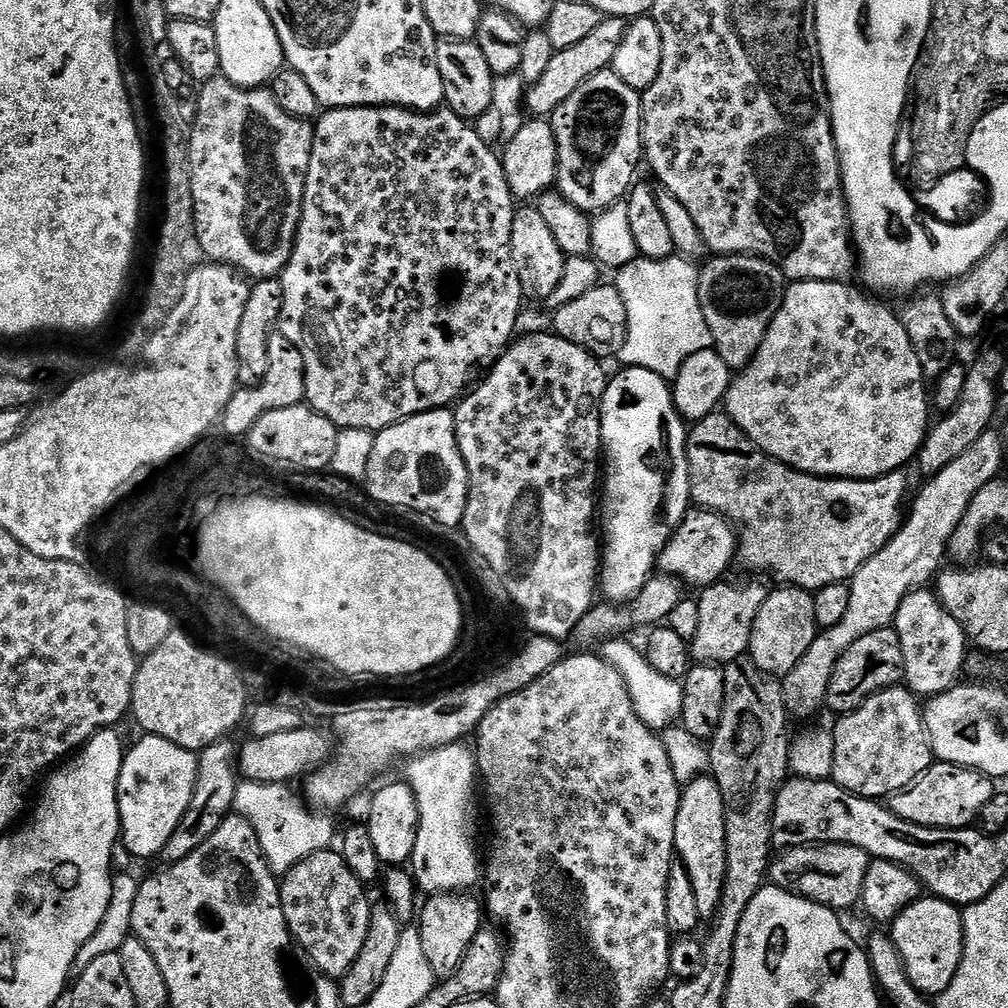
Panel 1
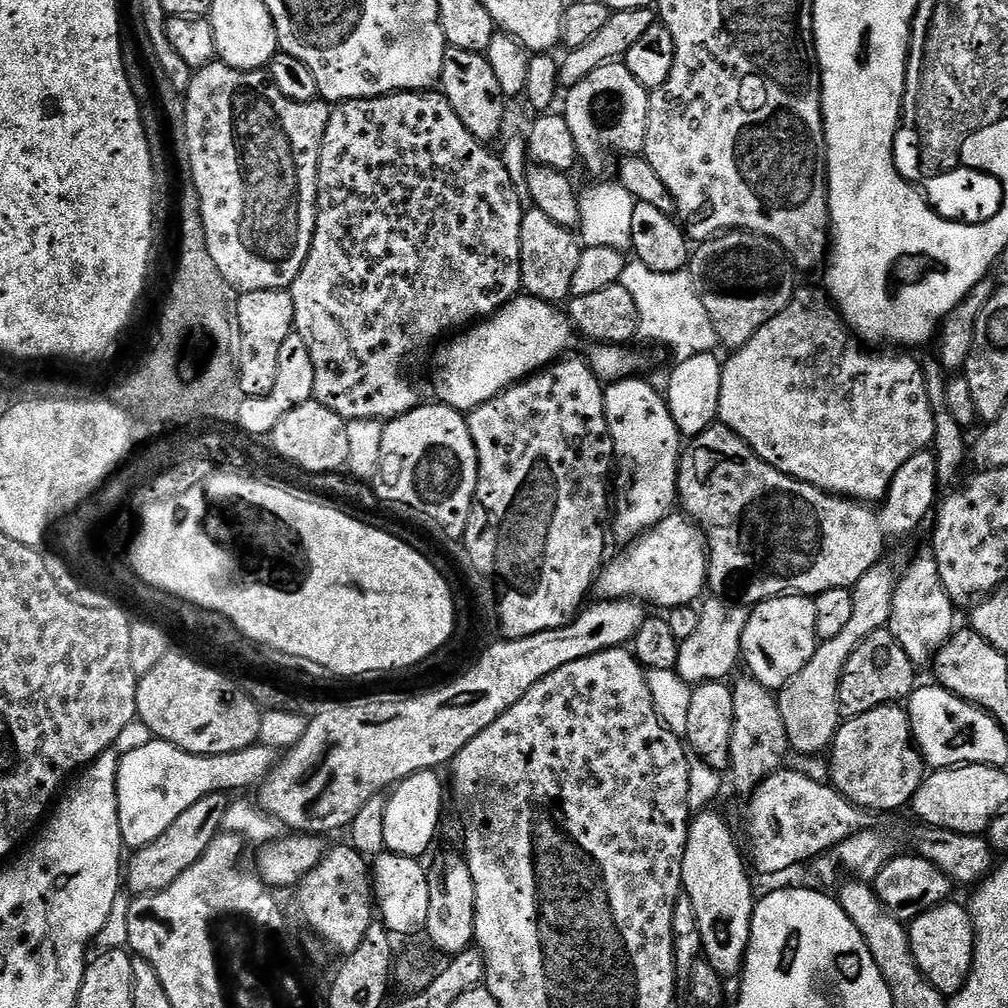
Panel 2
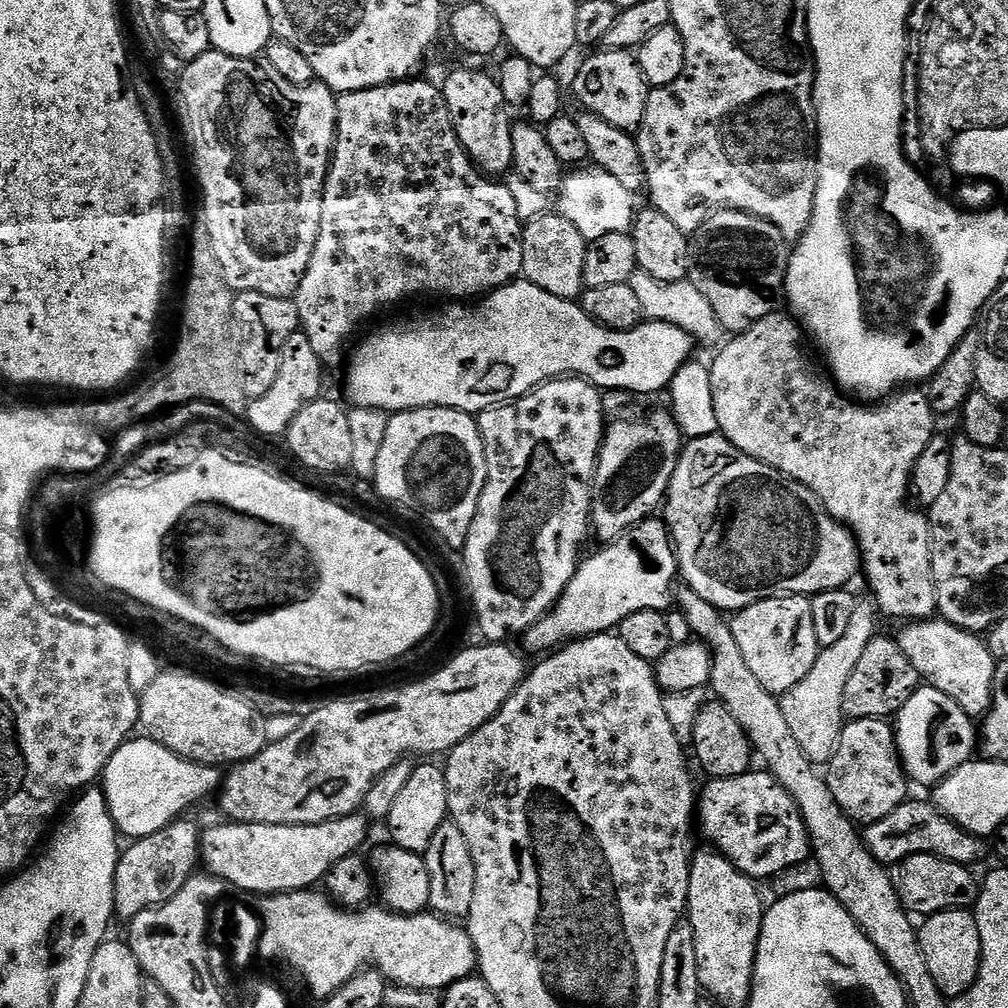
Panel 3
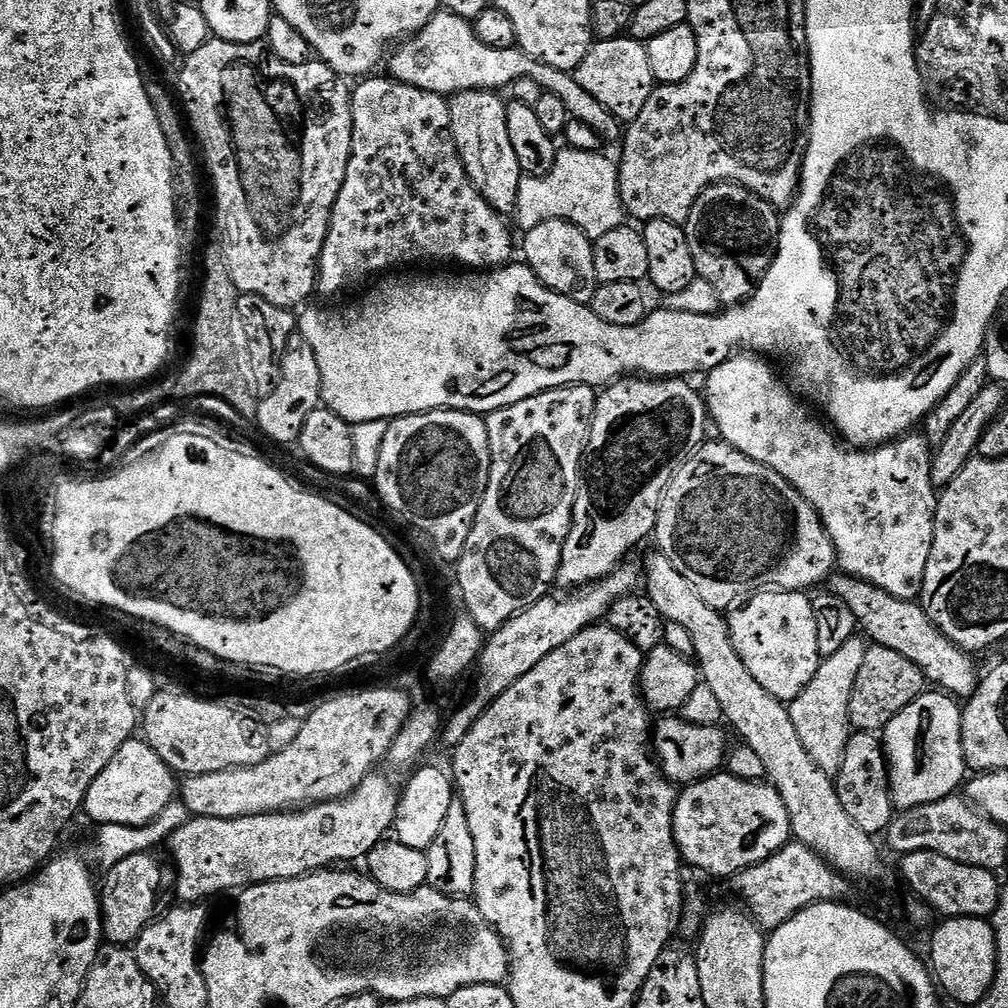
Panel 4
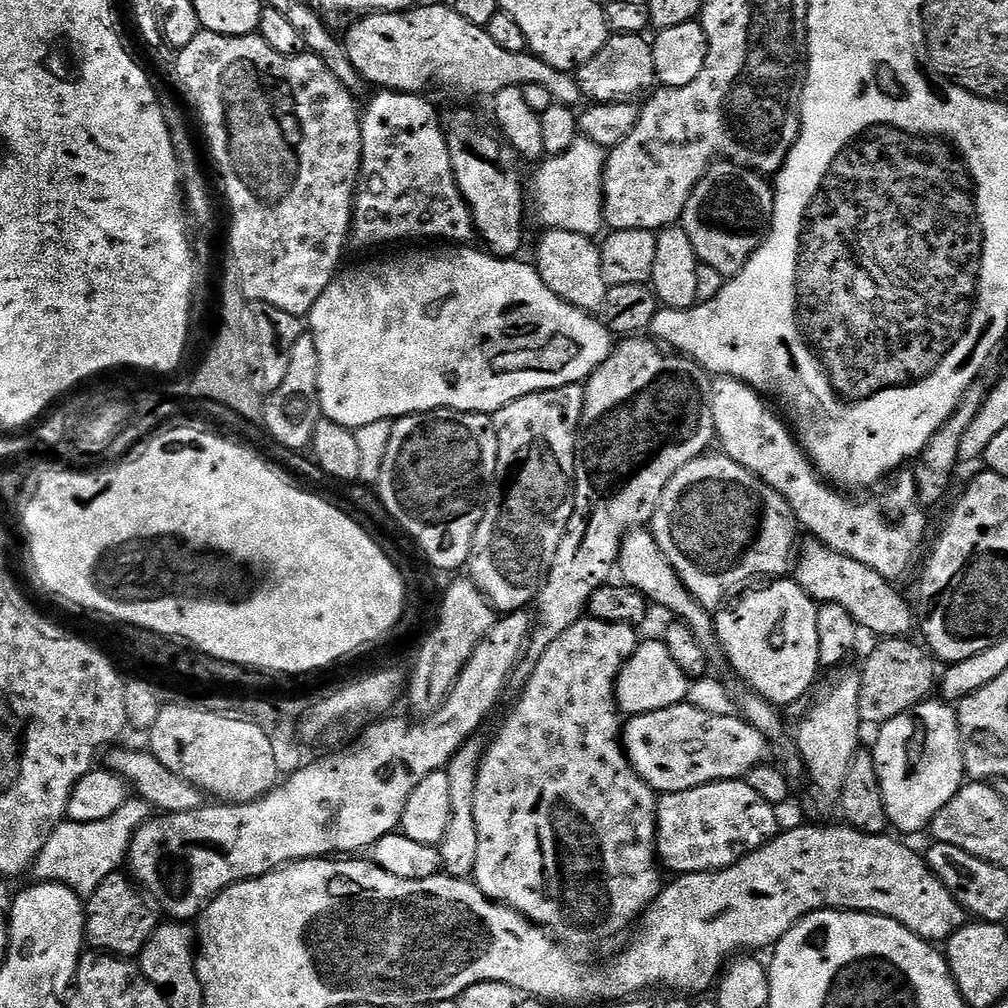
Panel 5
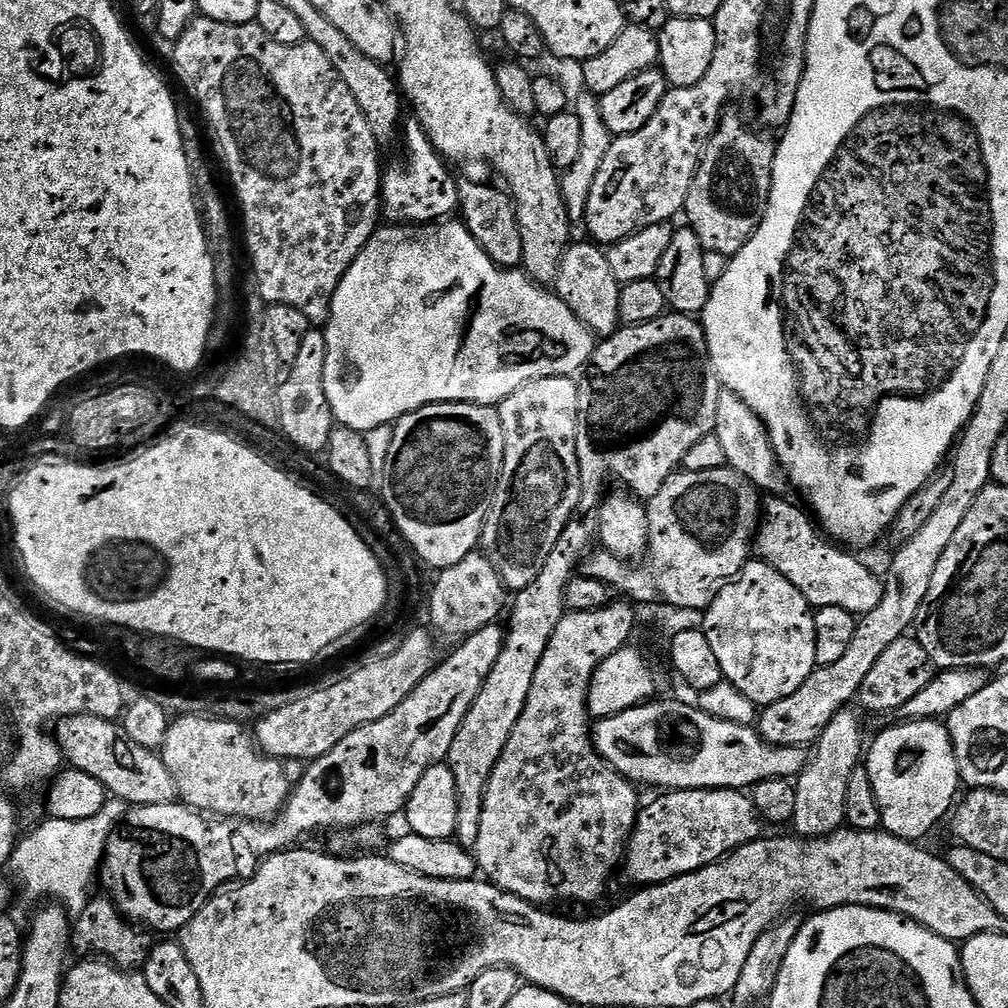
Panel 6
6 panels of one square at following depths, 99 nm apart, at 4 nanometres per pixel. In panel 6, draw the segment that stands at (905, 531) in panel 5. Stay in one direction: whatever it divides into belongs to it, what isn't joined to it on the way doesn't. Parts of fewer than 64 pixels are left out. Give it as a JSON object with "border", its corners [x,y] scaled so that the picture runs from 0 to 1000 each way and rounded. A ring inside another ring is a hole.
{"border":[[[721,387],[715,388],[712,395],[708,437],[714,439],[714,448],[718,451],[717,459],[736,470],[738,475],[749,480],[751,485],[762,490],[778,490],[783,487],[784,481],[770,458],[770,451],[766,439],[762,438],[758,421],[734,395]]]}

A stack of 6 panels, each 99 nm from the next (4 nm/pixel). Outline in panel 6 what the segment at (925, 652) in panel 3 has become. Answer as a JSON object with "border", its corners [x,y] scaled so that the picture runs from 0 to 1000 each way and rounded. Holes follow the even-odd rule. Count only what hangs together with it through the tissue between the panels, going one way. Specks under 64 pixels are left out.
{"border":[[[766,490],[757,497],[756,515],[748,533],[748,544],[753,555],[772,565],[772,569],[787,579],[807,604],[835,601],[835,605],[850,613],[863,609],[871,597],[875,597],[877,575],[869,572],[849,553],[852,551],[822,535],[801,507],[798,509],[792,501],[778,495],[782,494]]]}

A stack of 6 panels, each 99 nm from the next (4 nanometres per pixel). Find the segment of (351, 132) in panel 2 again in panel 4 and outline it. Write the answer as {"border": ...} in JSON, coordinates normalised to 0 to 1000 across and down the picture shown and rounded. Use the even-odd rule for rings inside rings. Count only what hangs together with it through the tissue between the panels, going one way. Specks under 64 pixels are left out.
{"border":[[[361,77],[357,84],[349,87],[349,152],[343,169],[343,177],[339,188],[329,205],[329,216],[325,225],[324,238],[317,253],[317,261],[313,271],[313,290],[321,294],[333,294],[344,286],[353,286],[361,282],[372,270],[385,272],[390,268],[397,268],[400,262],[457,262],[460,268],[491,268],[509,261],[508,230],[505,219],[492,210],[487,204],[480,201],[478,192],[466,181],[462,173],[462,165],[458,165],[458,157],[454,153],[454,145],[450,145],[450,133],[446,125],[446,105],[439,95],[415,89],[406,83],[388,77],[373,79],[374,77]]]}

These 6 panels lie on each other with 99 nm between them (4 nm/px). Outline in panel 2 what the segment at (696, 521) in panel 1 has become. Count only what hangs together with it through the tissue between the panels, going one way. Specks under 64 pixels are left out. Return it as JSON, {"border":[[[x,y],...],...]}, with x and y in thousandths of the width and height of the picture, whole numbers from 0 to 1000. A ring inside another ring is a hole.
{"border":[[[665,510],[657,518],[632,532],[620,544],[623,545],[613,549],[607,557],[604,555],[596,563],[589,576],[589,587],[594,594],[626,593],[644,600],[652,599],[655,605],[662,605],[682,599],[689,600],[699,590],[702,543],[697,528],[682,512]]]}

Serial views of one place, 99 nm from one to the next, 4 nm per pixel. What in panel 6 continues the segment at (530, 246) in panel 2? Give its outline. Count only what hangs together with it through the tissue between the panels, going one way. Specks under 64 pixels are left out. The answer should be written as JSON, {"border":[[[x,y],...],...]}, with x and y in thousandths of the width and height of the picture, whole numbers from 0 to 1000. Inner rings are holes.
{"border":[[[564,241],[556,263],[552,269],[550,289],[569,313],[585,326],[592,335],[608,333],[616,324],[613,315],[613,292],[617,283],[605,268],[602,249],[590,241],[583,242]]]}

